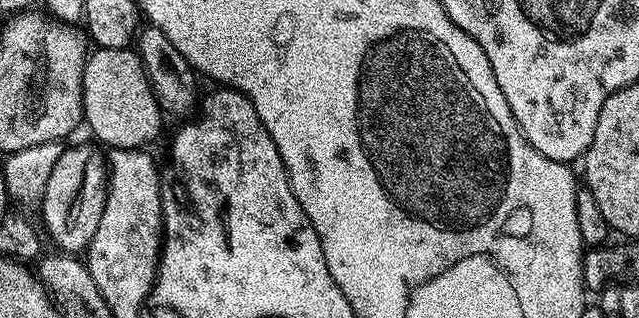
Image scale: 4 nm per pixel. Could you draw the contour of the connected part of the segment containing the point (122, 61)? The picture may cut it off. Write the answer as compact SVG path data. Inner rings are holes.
M96 48L89 53L88 63L82 72L82 104L84 105L83 121L88 122L97 143L105 142L105 147L114 149L141 149L147 147L160 134L162 111L154 92L148 83L140 55L135 49L119 50L118 48Z

